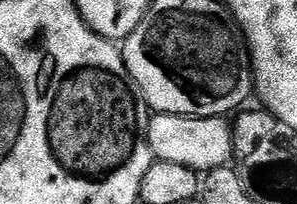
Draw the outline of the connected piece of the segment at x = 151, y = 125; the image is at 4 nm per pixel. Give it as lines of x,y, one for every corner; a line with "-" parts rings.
154,113
146,122
146,138
157,160
180,163
180,167
193,169
199,175
229,166
234,155
234,130
226,117
181,117

